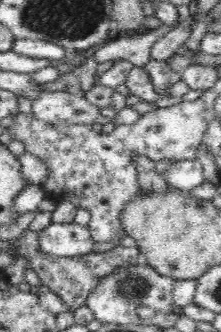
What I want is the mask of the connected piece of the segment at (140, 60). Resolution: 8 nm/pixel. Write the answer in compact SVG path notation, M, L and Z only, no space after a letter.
M161 23L158 28L139 32L136 36L118 35L93 50L94 60L97 64L104 64L108 60L128 60L133 66L146 66L152 60L150 57L152 44L166 36L173 27Z

